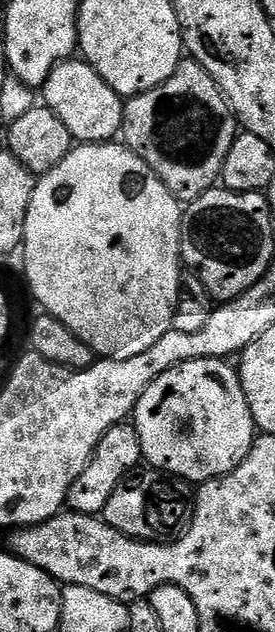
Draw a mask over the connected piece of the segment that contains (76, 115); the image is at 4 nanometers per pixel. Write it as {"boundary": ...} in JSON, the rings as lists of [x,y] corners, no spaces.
{"boundary":[[[84,60],[62,62],[40,88],[40,98],[68,128],[71,139],[78,144],[115,141],[121,135],[124,120],[124,99]]]}

